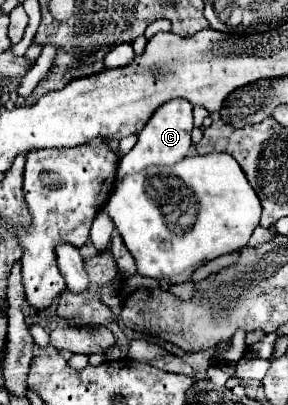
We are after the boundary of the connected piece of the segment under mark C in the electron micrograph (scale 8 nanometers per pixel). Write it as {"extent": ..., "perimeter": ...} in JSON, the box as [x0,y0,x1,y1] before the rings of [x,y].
{"extent":[117,99,193,180],"perimeter":[[[171,99],[163,103],[139,133],[135,147],[119,161],[117,180],[121,180],[123,175],[143,171],[151,165],[173,165],[183,157],[187,157],[191,149],[191,129],[193,129],[193,105],[189,101]]]}

